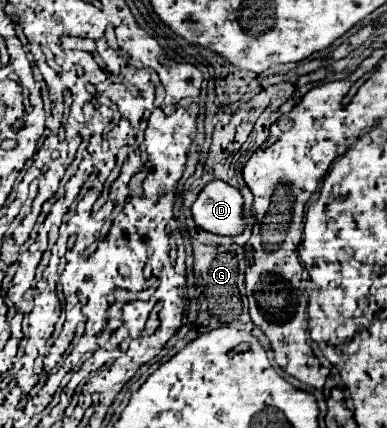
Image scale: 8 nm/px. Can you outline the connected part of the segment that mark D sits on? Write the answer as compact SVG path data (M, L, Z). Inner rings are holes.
M211 180L203 186L191 214L199 228L213 234L239 234L245 226L243 196L223 180Z

